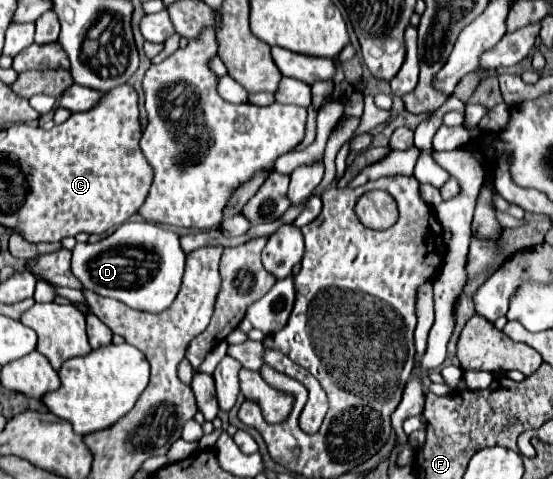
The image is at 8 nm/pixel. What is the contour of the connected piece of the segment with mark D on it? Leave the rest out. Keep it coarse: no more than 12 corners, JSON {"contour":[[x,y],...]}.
{"contour":[[124,222],[76,244],[84,290],[162,312],[180,290],[180,236]]}

